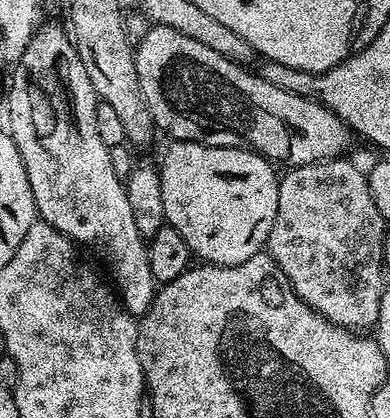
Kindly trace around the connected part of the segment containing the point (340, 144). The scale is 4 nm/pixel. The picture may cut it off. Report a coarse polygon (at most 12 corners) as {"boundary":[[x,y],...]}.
{"boundary":[[159,25],[135,48],[163,134],[285,168],[339,159],[350,128]]}

